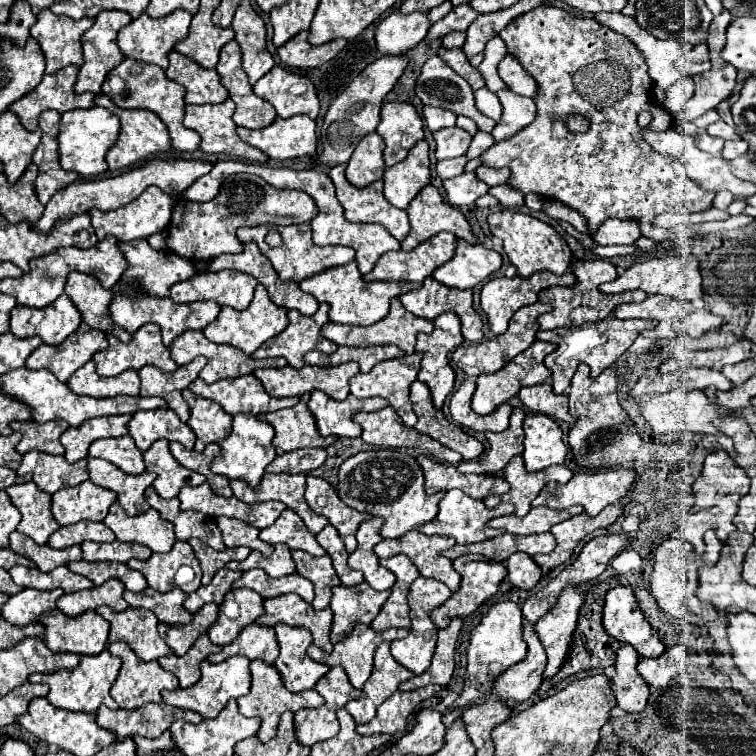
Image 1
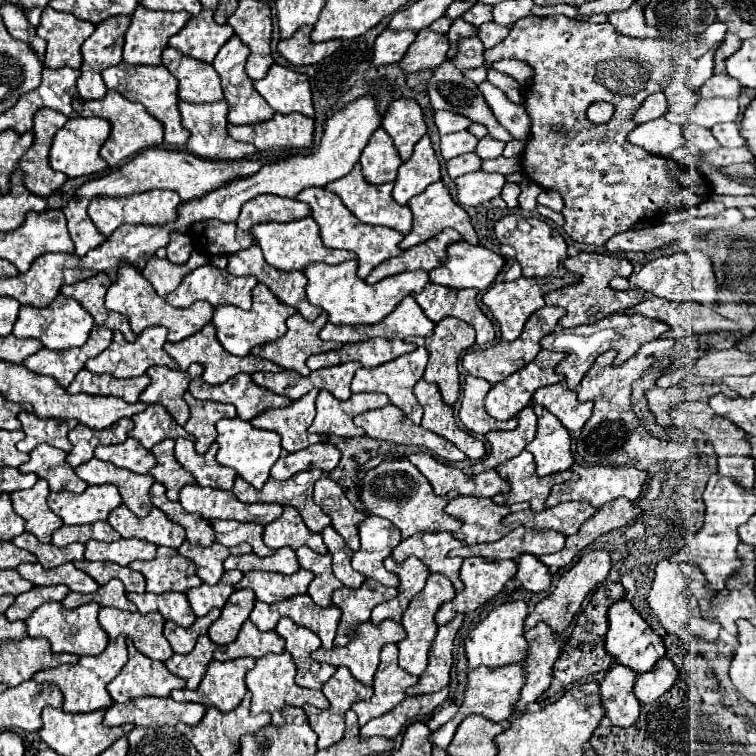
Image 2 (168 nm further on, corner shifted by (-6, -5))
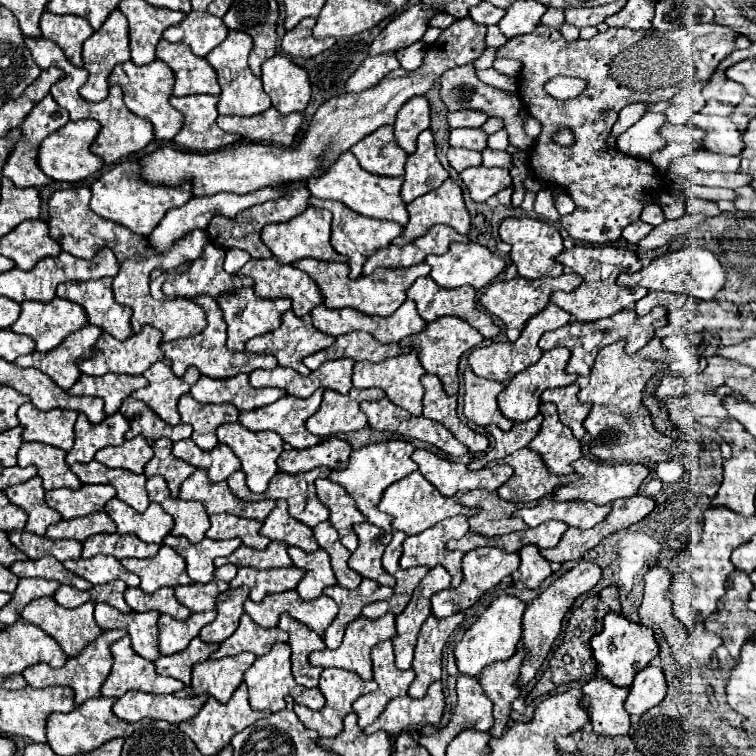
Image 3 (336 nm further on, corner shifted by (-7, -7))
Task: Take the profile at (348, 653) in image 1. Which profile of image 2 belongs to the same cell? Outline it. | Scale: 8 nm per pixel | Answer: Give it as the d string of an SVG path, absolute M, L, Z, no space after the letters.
M383 620L379 626L363 622L361 626L357 626L355 636L347 646L326 650L324 660L333 666L347 666L359 682L371 686L373 674L379 664L379 650L387 642L401 642L403 638L405 630L399 622Z

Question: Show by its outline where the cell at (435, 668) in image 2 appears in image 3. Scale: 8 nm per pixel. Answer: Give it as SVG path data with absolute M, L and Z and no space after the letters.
M452 614L448 618L434 618L430 616L420 630L420 638L416 644L416 654L412 668L416 672L416 678L408 690L408 696L412 698L424 698L426 690L432 682L442 678L442 650L452 632L460 626L464 620L464 614Z

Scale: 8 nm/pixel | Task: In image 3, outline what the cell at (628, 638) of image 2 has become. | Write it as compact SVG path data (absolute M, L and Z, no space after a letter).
M612 612L604 618L604 630L600 632L600 636L592 638L592 654L604 678L608 678L616 686L630 686L636 672L646 668L650 660L658 656L658 642L650 628L638 622L628 622L622 614Z

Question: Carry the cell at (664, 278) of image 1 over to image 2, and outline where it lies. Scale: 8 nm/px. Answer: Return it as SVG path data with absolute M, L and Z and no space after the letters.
M693 250L693 252L679 252L679 254L661 256L657 260L651 260L639 272L633 272L629 278L615 276L611 280L611 288L615 288L615 290L641 288L641 290L651 292L651 294L665 298L665 300L675 300L675 302L695 300L699 304L713 304L715 294L717 294L717 278L713 272L711 258L703 252Z

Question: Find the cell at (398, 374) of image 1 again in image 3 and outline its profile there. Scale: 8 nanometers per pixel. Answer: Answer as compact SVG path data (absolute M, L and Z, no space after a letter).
M412 350L408 354L388 358L388 360L382 360L378 364L356 362L354 374L352 374L352 384L354 384L354 388L382 388L386 392L386 396L390 398L390 402L408 410L412 416L420 416L422 414L422 396L424 396L424 388L420 384L420 378L424 374L426 372L418 360L418 352Z

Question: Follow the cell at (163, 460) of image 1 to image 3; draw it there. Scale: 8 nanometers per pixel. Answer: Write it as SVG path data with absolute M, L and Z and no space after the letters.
M158 438L154 444L154 458L146 464L144 476L162 476L168 482L170 488L170 496L178 496L180 484L194 474L194 466L186 464L184 460L178 460L176 456L172 456L172 440L168 438Z

